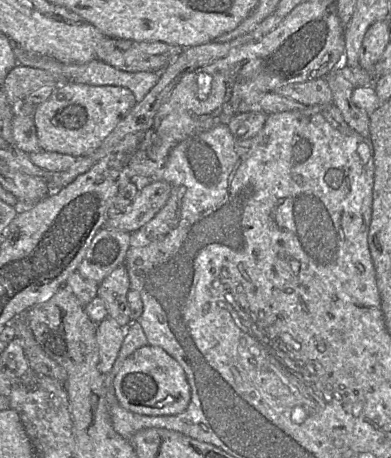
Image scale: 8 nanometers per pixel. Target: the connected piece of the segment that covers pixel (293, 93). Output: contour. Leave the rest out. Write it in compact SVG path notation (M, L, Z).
M323 77L287 84L276 89L274 93L307 106L333 103L332 91Z

